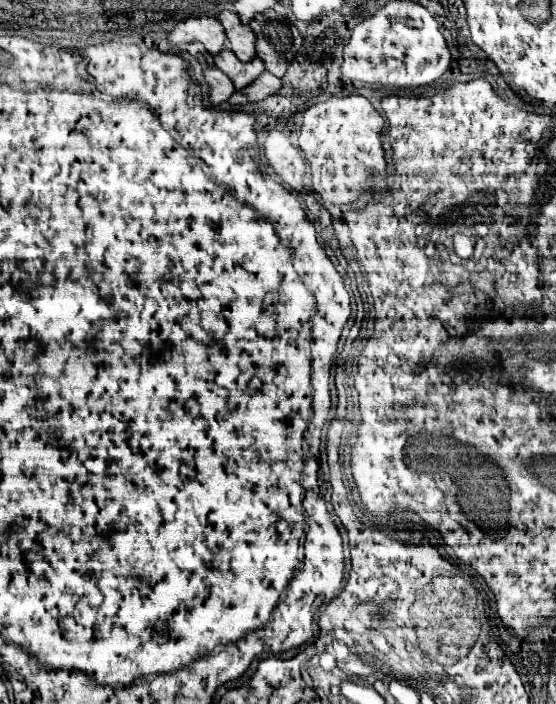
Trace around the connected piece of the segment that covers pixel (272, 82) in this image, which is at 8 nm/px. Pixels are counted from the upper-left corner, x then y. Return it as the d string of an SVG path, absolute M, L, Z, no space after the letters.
M263 71L251 85L247 85L241 93L247 97L247 101L263 101L265 97L277 93L281 89L281 79L271 75L269 71Z

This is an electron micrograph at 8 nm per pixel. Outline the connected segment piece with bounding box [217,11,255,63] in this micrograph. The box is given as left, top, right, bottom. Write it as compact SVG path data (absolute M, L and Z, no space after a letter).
M221 11L217 19L225 29L231 51L243 63L247 63L247 59L253 59L255 57L255 33L247 25L243 25L241 19L237 19L237 15L231 11Z

